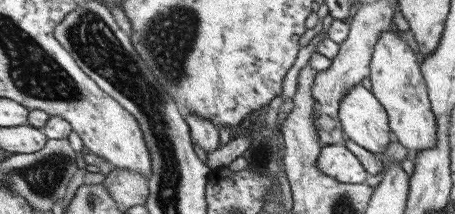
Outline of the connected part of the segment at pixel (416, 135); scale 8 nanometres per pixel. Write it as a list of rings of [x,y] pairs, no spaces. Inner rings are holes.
[[[382,33],[373,53],[371,65],[371,83],[373,93],[385,106],[390,117],[390,125],[397,133],[396,141],[400,142],[412,154],[429,150],[437,144],[436,122],[432,115],[432,101],[428,101],[426,93],[427,81],[420,73],[420,63],[416,61],[416,53],[410,49],[410,43],[402,39],[405,33]]]

